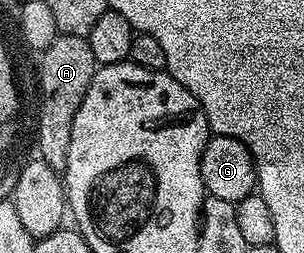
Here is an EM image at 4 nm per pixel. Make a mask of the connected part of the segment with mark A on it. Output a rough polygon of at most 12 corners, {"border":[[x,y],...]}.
{"border":[[60,35],[42,64],[37,153],[62,171],[97,66],[86,37]]}

